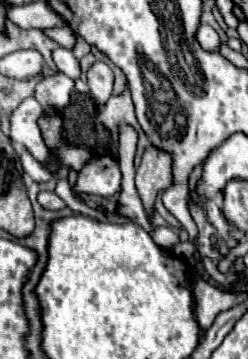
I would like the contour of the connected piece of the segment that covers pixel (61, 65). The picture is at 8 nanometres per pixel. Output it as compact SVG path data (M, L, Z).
M58 46L58 48L52 52L52 58L54 58L58 70L64 72L66 76L70 76L72 80L76 80L76 78L80 76L80 64L78 64L78 60L74 58L72 50L66 50L66 48Z

